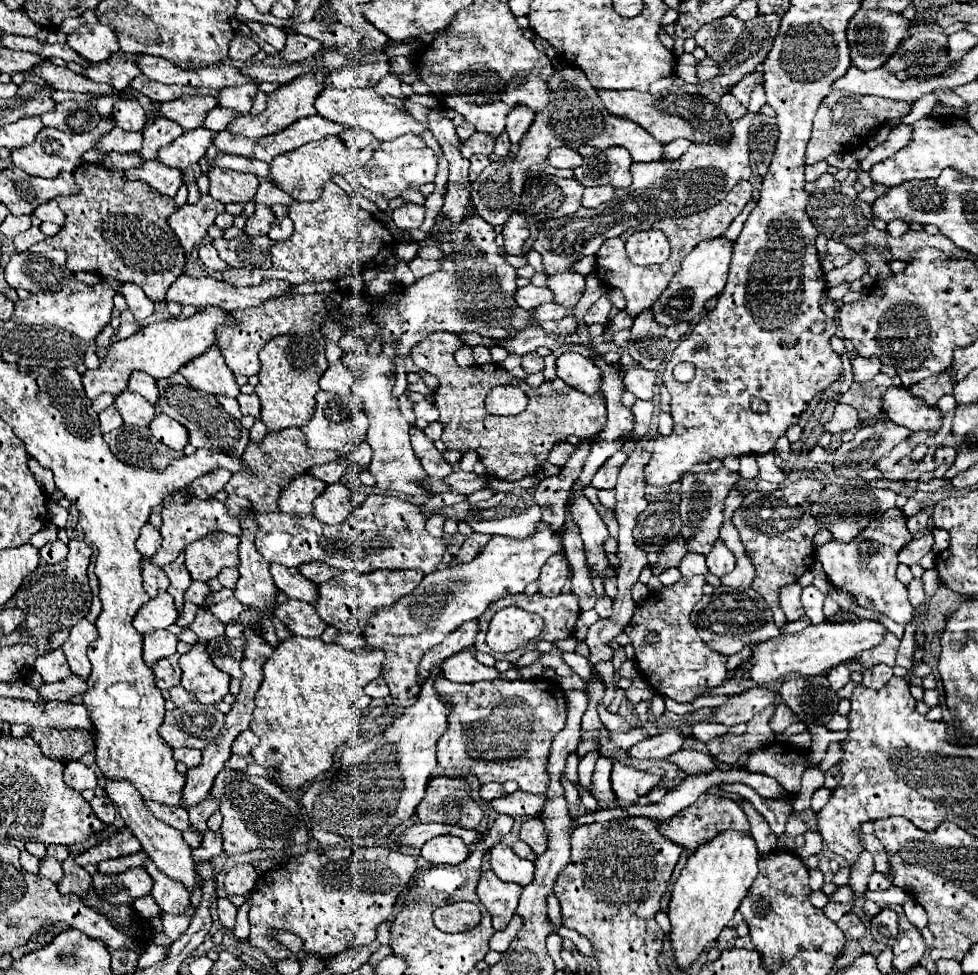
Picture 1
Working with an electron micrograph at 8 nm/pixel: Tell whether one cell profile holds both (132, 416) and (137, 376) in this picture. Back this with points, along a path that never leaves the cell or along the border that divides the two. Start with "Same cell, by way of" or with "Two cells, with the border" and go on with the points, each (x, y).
Two cells, with the border (128, 389), (131, 390), (131, 392), (136, 392), (137, 394), (144, 396), (147, 400), (149, 400), (149, 402), (151, 402), (151, 404), (156, 405)

